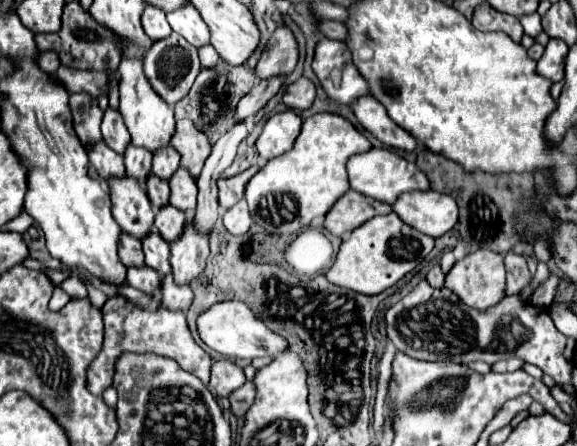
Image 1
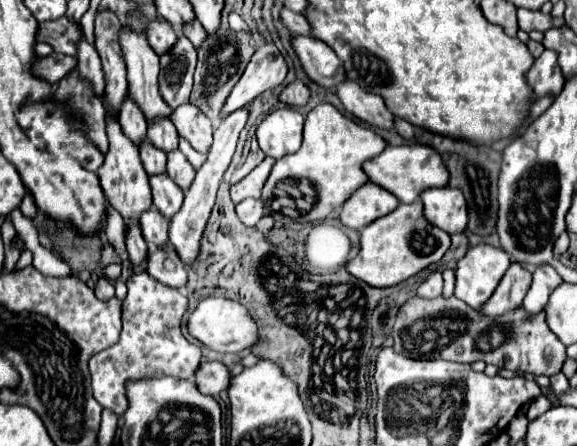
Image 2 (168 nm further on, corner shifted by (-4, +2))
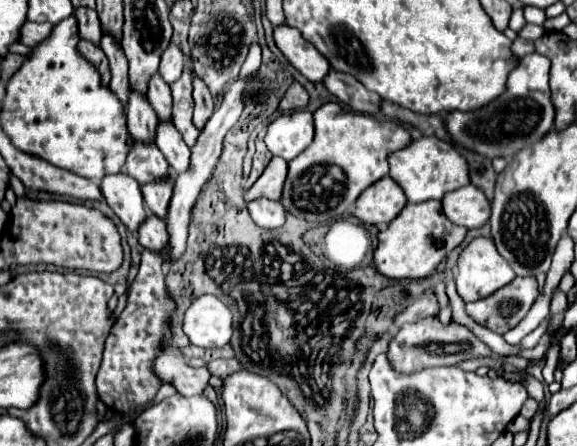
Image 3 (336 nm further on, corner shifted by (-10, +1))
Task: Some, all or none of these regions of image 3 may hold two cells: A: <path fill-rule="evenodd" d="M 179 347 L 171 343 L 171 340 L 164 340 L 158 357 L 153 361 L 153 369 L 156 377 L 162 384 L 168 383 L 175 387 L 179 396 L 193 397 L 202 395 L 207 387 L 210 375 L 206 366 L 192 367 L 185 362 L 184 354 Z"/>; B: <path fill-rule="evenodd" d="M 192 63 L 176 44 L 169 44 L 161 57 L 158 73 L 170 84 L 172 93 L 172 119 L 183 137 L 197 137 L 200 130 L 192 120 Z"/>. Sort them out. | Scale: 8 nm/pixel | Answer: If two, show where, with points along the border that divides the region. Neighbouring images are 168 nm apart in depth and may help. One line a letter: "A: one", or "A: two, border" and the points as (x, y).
A: one
B: two, border (187, 60), (180, 76), (170, 84)

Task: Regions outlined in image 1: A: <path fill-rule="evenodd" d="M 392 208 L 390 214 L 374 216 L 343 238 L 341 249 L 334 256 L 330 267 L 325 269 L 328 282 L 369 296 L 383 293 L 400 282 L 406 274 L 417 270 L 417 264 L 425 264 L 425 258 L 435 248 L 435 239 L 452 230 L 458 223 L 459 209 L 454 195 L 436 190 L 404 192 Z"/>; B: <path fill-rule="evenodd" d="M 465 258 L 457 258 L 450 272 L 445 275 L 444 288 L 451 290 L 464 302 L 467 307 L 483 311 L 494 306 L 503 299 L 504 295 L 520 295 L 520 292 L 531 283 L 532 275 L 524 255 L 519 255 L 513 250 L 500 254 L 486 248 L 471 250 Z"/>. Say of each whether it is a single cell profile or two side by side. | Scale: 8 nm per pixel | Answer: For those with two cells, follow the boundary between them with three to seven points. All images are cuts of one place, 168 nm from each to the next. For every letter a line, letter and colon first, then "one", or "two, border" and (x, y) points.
A: two, border (393, 210), (403, 221), (434, 239)
B: two, border (504, 255), (505, 275), (504, 294)

